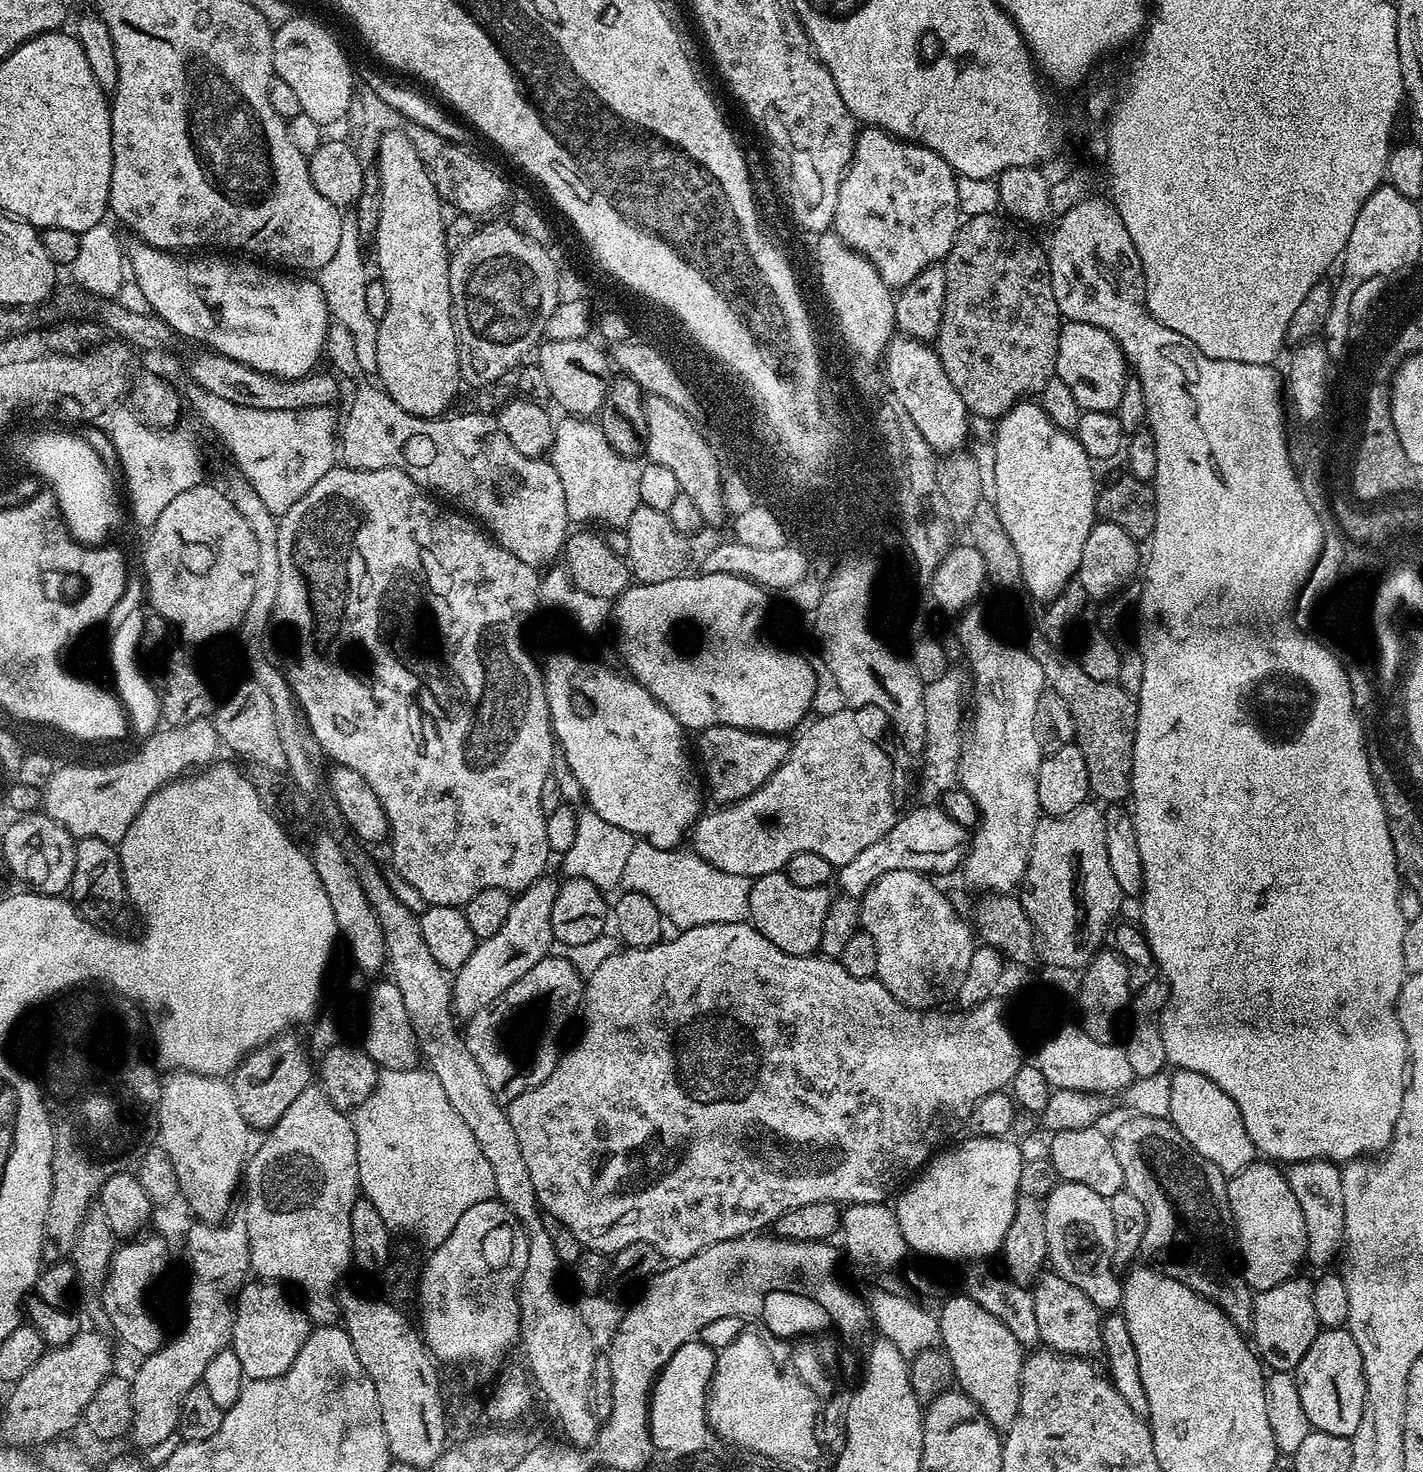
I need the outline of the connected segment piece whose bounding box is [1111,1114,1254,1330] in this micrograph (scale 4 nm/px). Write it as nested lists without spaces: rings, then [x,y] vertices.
[[[1129,1115],[1111,1133],[1114,1154],[1122,1166],[1122,1178],[1127,1192],[1134,1194],[1146,1210],[1146,1235],[1142,1238],[1140,1251],[1145,1261],[1151,1262],[1159,1271],[1190,1286],[1200,1296],[1213,1300],[1241,1330],[1252,1326],[1252,1287],[1244,1280],[1238,1267],[1236,1221],[1232,1219],[1228,1201],[1228,1180],[1225,1174],[1202,1154],[1196,1153],[1178,1132],[1172,1122],[1162,1117]]]

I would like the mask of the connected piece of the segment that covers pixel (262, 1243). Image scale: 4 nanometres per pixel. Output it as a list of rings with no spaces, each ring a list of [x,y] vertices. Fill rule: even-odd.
[[[310,1086],[290,1102],[286,1114],[282,1114],[274,1127],[267,1129],[265,1136],[268,1137],[257,1148],[255,1145],[249,1155],[242,1177],[242,1219],[250,1242],[251,1271],[255,1275],[257,1272],[261,1281],[283,1282],[301,1288],[308,1299],[306,1311],[313,1325],[336,1324],[340,1316],[336,1297],[340,1279],[348,1264],[350,1268],[353,1263],[350,1210],[354,1210],[354,1202],[361,1191],[358,1146],[351,1119],[332,1105],[323,1087]]]

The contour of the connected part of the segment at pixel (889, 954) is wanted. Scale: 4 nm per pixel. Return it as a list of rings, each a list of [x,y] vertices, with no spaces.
[[[890,870],[866,890],[859,898],[859,927],[874,938],[874,946],[878,950],[878,970],[875,979],[890,990],[898,1002],[908,1008],[932,1010],[943,1000],[952,1000],[962,986],[969,969],[971,955],[974,954],[977,941],[974,939],[974,928],[963,915],[956,912],[948,901],[948,893],[935,884],[923,872],[914,870]]]

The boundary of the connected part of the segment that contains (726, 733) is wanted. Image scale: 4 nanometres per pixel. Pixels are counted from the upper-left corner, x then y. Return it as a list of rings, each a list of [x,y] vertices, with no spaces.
[[[734,726],[706,728],[697,736],[700,736],[696,740],[696,748],[700,751],[698,764],[706,784],[708,779],[708,784],[712,787],[715,803],[720,806],[737,804],[742,798],[754,794],[754,790],[761,788],[774,774],[774,770],[782,766],[790,747],[789,741],[783,735],[749,732],[746,728]]]

